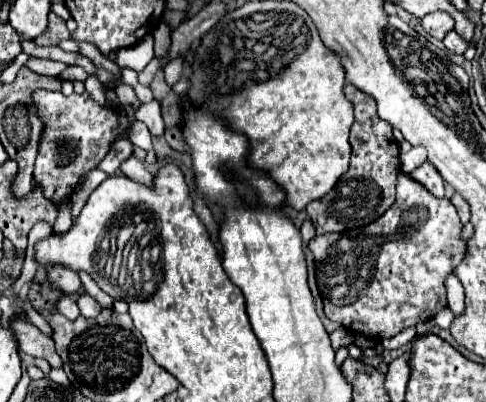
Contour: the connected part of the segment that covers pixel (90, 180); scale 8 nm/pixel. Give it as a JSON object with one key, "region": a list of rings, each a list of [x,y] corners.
{"region":[[[93,169],[93,171],[89,171],[89,173],[79,181],[79,185],[75,187],[73,197],[71,197],[71,215],[73,215],[73,219],[79,217],[83,205],[87,203],[89,195],[93,193],[93,189],[95,189],[97,185],[101,185],[107,177],[109,177],[109,175],[107,175],[105,171],[101,171],[101,169]]]}

